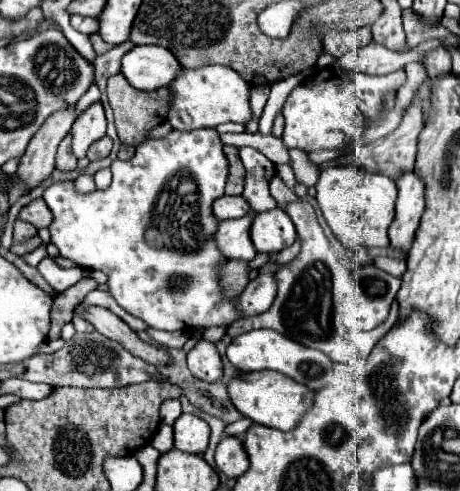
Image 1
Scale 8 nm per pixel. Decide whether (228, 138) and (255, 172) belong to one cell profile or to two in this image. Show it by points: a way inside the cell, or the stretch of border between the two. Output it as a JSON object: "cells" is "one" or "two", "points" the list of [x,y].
{"cells":"two","points":[[239,148],[248,146],[257,149],[258,151],[260,151],[260,154],[265,157],[267,161]]}

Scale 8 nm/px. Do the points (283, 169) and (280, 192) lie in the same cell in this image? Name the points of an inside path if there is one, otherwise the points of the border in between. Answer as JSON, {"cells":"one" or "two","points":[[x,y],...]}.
{"cells":"two","points":[[277,175],[282,179],[283,183],[285,183],[285,185],[289,189],[294,190]]}

